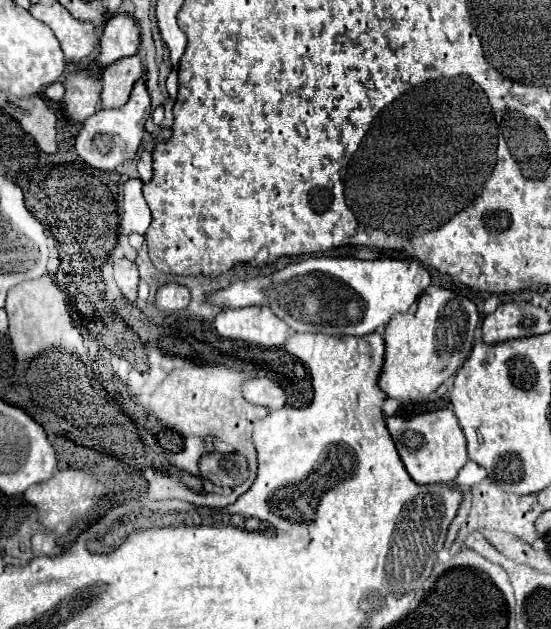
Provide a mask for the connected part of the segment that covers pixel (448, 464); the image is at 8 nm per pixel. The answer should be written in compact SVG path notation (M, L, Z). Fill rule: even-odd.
M452 409L420 413L420 415L412 415L408 419L386 417L386 425L396 443L396 449L400 453L400 459L402 459L408 475L420 485L452 483L454 477L458 475L458 471L468 461L466 439L464 439L464 433L462 433Z

